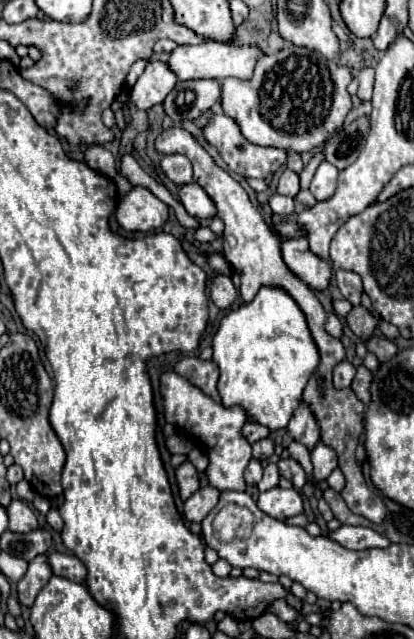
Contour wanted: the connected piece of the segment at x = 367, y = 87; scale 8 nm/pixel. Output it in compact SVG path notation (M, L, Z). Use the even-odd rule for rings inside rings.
M365 67L359 75L359 93L357 93L363 101L369 101L373 95L373 81L375 81L375 69Z

